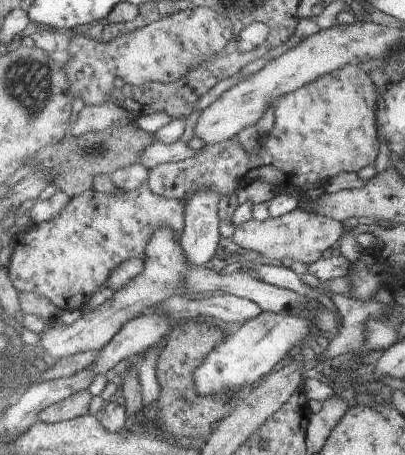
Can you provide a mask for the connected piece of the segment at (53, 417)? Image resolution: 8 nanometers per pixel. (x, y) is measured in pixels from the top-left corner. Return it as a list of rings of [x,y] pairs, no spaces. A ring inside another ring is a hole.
[[[86,389],[71,395],[70,399],[59,401],[43,409],[37,418],[40,422],[54,424],[89,414],[92,396]]]

